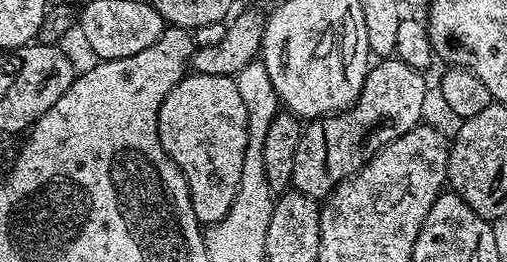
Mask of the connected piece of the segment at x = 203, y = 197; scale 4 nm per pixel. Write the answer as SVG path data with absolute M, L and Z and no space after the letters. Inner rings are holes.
M199 72L183 76L182 81L171 90L160 106L158 133L164 150L184 174L198 223L209 226L220 222L220 218L228 214L238 193L244 170L244 154L248 146L248 110L244 110L244 101L240 99L237 79L233 76Z

